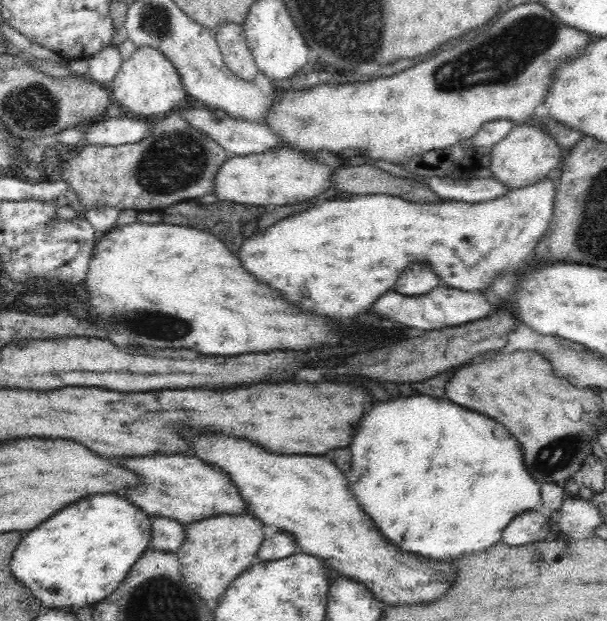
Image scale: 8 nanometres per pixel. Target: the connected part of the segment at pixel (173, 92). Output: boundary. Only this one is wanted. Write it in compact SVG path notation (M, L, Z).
M148 46L136 48L110 85L111 97L127 115L138 118L162 117L186 102L187 95L180 76L162 52Z

